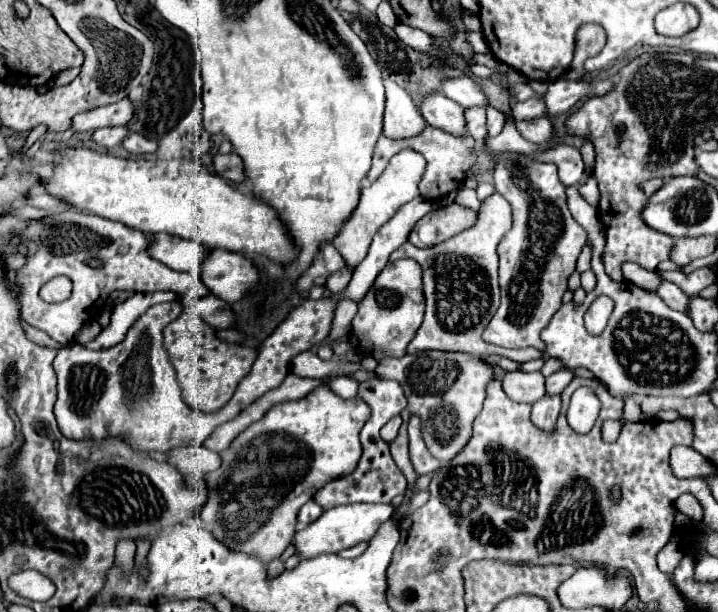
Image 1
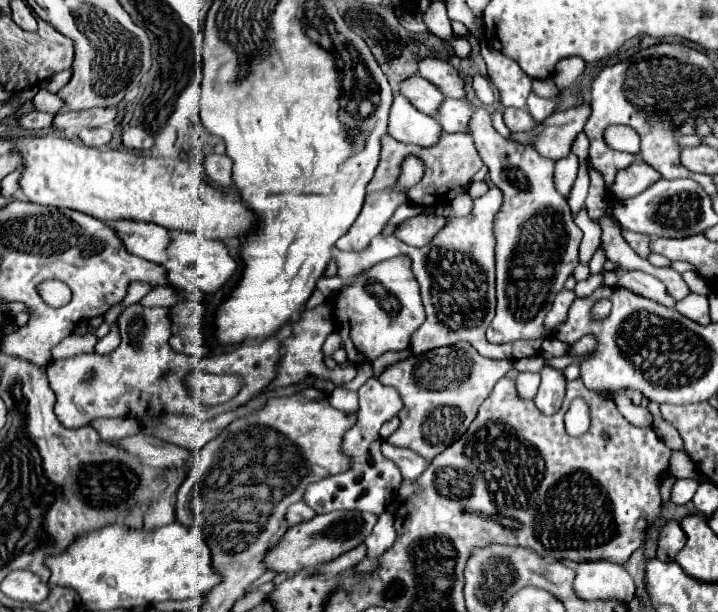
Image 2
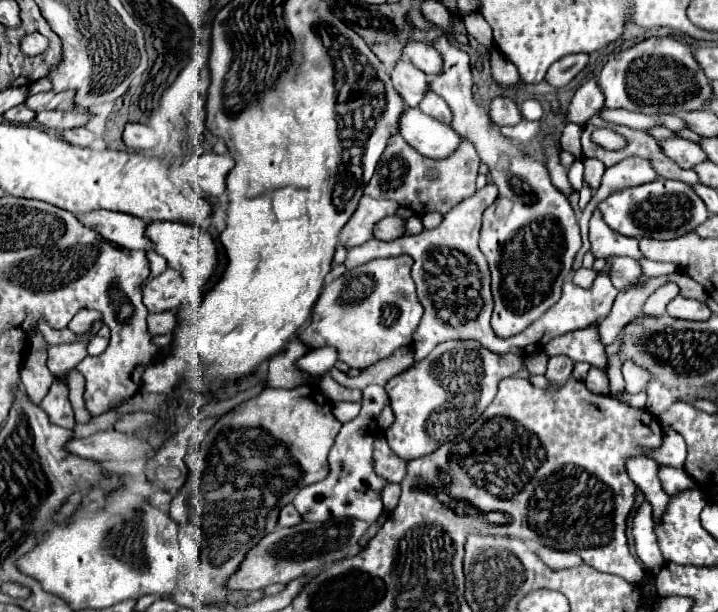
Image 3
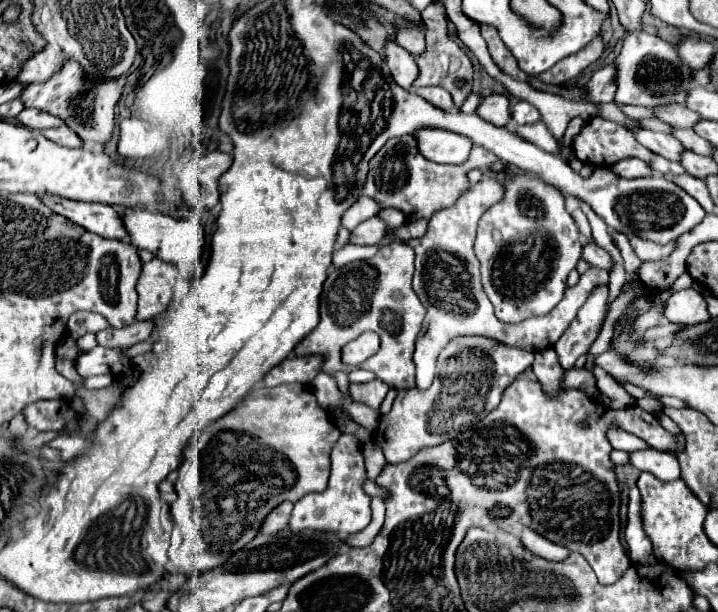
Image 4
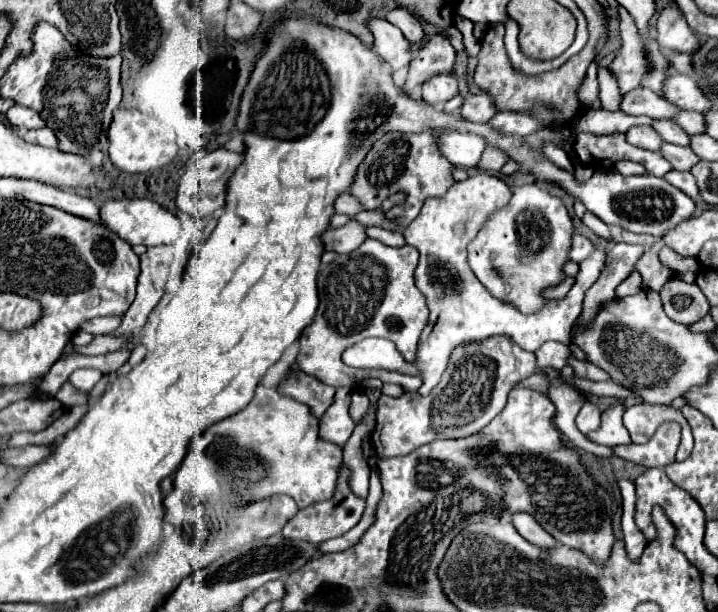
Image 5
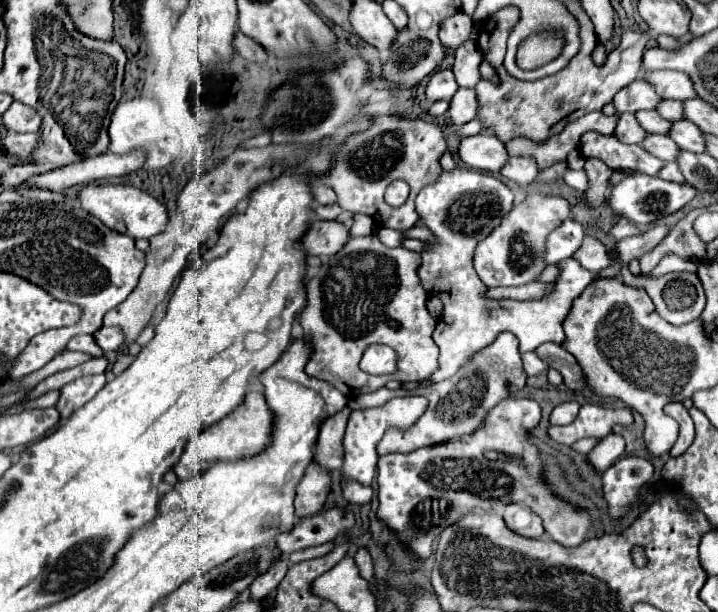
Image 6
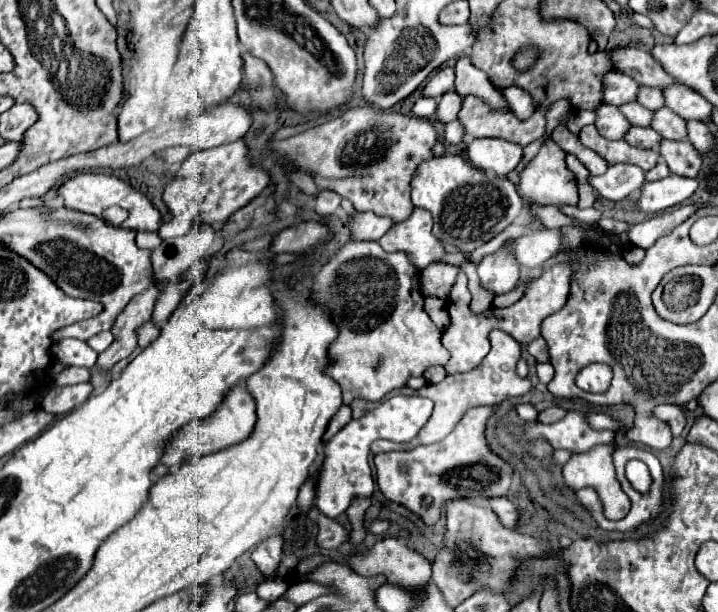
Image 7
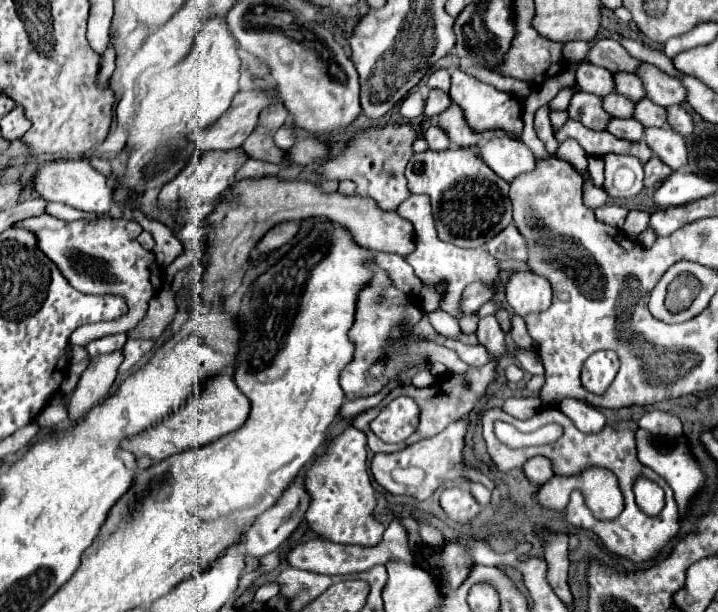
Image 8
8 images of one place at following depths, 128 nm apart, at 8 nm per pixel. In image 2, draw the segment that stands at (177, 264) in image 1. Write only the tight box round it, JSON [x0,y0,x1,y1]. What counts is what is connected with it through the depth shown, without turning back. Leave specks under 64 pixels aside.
[106,220,170,264]

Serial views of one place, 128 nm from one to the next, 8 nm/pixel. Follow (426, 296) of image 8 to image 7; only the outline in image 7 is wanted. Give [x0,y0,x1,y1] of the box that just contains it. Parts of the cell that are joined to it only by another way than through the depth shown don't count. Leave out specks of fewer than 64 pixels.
[420,264,458,300]

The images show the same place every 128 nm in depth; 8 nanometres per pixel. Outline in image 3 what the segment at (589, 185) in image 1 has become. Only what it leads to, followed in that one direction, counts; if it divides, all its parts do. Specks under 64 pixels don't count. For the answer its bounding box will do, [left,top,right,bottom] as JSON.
[584,158,640,260]

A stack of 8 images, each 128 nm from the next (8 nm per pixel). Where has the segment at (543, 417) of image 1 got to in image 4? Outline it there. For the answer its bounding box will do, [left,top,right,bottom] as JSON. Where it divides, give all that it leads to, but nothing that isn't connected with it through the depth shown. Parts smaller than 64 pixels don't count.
[552,284,608,370]

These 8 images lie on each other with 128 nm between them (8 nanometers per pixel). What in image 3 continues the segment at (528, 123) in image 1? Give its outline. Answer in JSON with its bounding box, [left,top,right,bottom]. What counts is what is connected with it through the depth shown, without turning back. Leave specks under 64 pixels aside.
[488,96,522,126]

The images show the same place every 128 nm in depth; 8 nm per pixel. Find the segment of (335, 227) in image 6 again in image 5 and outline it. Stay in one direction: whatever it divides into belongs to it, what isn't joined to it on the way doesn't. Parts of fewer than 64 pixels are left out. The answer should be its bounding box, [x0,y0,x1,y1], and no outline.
[322,220,366,254]

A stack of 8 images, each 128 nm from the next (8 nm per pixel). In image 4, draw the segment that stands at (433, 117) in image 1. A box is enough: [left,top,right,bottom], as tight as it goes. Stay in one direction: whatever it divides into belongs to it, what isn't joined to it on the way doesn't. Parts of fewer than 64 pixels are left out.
[384,40,418,90]

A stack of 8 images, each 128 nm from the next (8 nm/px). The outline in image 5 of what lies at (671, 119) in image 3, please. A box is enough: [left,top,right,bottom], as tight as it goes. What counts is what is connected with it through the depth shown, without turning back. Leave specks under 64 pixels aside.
[597,67,623,111]

